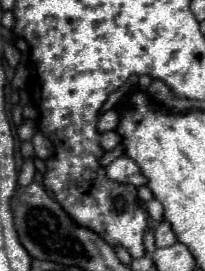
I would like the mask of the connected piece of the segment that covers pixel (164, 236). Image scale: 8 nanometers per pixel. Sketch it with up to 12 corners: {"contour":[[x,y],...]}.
{"contour":[[170,222],[156,228],[156,246],[172,246],[176,234]]}

